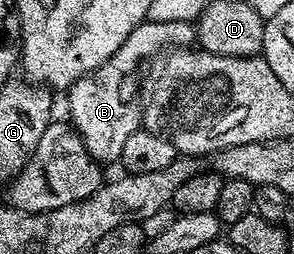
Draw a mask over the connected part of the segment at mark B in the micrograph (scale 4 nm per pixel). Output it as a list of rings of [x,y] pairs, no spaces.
[[[146,19],[135,27],[135,31],[131,31],[131,35],[127,35],[127,39],[123,39],[123,47],[119,47],[119,51],[115,51],[115,55],[111,55],[107,63],[103,63],[95,72],[87,74],[86,77],[80,77],[68,89],[70,117],[68,120],[83,139],[94,161],[120,162],[121,152],[128,137],[135,135],[135,131],[142,128],[142,110],[133,106],[133,96],[137,93],[133,76],[136,75],[137,68],[144,61],[151,60],[156,53],[163,52],[164,54],[170,47],[192,46],[196,39],[197,31],[194,22]]]

